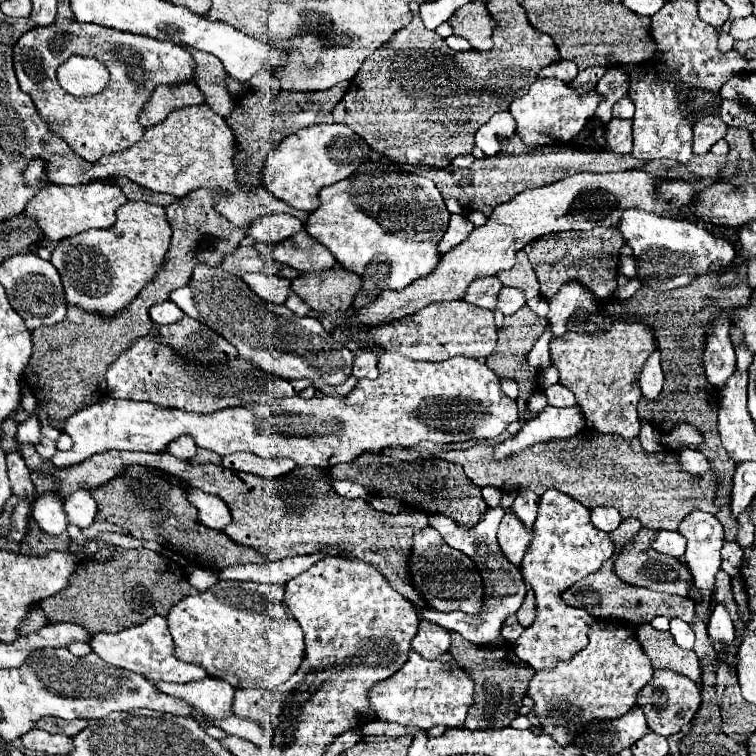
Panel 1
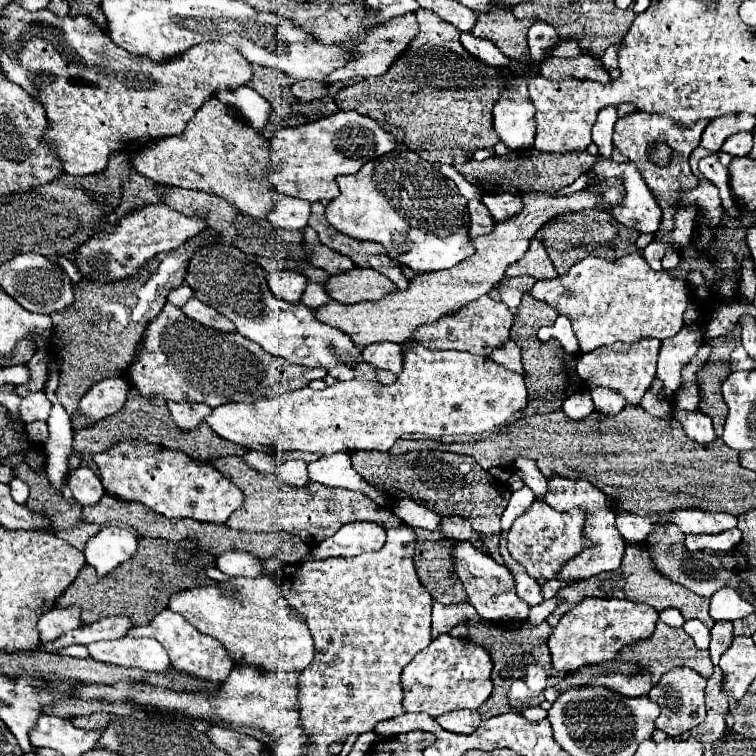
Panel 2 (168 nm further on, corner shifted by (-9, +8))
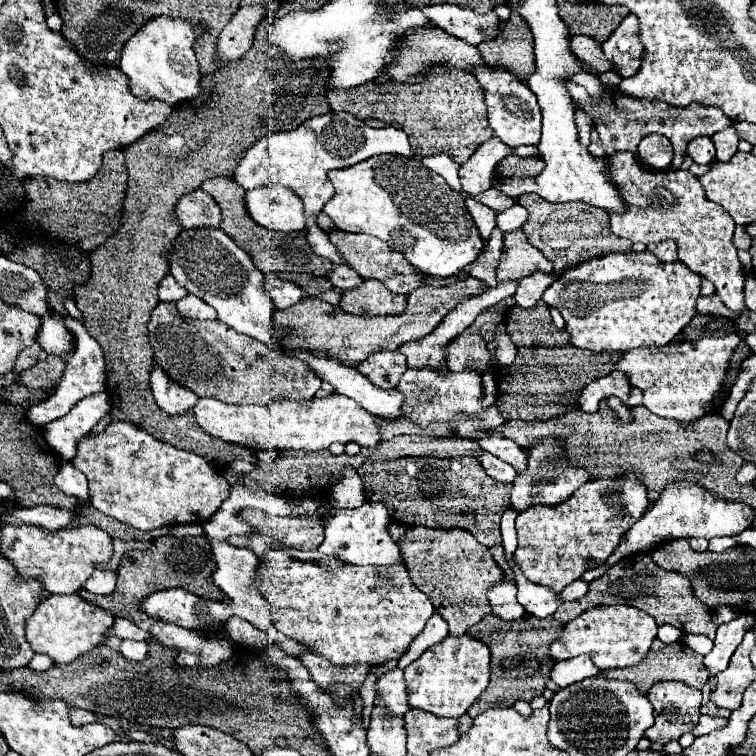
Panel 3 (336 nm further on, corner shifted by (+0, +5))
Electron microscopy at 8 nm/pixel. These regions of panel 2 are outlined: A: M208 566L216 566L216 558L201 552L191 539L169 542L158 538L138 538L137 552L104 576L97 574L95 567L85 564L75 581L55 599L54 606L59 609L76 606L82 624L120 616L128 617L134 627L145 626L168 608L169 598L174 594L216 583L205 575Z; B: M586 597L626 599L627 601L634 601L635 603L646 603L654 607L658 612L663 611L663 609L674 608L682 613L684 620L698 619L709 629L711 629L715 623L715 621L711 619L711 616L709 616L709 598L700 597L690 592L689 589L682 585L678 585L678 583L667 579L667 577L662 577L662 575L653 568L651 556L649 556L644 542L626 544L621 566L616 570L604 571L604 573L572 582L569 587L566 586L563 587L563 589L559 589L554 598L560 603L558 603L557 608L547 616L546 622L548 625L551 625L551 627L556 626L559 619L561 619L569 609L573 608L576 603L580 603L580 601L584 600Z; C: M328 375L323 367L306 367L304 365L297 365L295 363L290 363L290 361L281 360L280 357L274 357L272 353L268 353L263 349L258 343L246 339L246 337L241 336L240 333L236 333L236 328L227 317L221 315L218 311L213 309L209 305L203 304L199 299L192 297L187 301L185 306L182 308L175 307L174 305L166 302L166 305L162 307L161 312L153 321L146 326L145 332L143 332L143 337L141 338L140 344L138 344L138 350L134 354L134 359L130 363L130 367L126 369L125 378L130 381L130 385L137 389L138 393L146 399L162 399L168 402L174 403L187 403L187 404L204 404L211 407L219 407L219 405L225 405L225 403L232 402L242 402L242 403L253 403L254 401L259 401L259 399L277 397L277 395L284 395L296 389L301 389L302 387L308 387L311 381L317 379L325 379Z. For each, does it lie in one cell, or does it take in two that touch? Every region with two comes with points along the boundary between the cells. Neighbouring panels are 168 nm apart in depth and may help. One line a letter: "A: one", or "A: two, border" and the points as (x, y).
A: one
B: one
C: two, border (182, 308), (181, 310), (185, 315), (204, 326), (223, 332), (235, 332)

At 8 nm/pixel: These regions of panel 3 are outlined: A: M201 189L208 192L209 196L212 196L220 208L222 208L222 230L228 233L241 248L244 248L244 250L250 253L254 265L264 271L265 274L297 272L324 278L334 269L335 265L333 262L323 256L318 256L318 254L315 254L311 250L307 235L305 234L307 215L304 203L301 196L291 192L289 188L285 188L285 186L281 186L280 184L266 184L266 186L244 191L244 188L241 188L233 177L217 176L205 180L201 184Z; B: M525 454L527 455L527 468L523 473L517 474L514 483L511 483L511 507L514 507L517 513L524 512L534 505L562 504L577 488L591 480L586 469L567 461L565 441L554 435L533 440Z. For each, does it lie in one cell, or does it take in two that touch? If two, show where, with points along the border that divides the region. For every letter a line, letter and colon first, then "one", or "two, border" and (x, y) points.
A: two, border (245, 191), (243, 195), (244, 207), (247, 213), (261, 226), (284, 232), (304, 231)
B: one

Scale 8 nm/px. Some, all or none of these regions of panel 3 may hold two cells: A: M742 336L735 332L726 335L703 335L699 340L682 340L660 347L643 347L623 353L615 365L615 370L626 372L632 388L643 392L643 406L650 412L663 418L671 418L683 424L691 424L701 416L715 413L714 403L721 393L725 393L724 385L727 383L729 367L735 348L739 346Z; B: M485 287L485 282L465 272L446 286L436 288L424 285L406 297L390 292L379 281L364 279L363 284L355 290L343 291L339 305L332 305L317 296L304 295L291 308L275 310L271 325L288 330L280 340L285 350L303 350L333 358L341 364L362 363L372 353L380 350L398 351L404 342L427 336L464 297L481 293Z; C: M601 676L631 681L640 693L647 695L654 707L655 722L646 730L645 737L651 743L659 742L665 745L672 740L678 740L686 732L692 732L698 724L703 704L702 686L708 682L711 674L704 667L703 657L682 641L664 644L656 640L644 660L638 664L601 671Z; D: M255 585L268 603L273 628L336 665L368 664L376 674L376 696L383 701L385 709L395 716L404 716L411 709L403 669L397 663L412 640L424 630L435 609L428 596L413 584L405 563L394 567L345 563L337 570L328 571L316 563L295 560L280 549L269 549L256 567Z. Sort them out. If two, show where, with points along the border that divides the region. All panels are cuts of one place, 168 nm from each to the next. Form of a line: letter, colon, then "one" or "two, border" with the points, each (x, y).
A: one
B: two, border (407, 297), (406, 308), (395, 315), (364, 316), (349, 313), (338, 307)
C: two, border (700, 690), (676, 680), (663, 680), (657, 682), (647, 694)
D: one

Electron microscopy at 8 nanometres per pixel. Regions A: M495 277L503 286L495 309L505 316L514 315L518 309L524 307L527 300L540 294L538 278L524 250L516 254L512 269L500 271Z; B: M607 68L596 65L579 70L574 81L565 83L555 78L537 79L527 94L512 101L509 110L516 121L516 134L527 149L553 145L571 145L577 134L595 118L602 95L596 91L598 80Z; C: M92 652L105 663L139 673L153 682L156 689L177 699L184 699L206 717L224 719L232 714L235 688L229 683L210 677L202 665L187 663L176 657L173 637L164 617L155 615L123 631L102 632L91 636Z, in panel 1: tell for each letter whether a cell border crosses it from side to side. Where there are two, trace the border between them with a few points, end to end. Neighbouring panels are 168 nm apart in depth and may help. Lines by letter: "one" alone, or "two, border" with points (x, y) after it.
A: two, border (503, 286), (514, 286), (527, 299)
B: two, border (568, 84), (580, 92), (595, 88)
C: two, border (209, 676), (185, 683), (164, 680), (153, 682)

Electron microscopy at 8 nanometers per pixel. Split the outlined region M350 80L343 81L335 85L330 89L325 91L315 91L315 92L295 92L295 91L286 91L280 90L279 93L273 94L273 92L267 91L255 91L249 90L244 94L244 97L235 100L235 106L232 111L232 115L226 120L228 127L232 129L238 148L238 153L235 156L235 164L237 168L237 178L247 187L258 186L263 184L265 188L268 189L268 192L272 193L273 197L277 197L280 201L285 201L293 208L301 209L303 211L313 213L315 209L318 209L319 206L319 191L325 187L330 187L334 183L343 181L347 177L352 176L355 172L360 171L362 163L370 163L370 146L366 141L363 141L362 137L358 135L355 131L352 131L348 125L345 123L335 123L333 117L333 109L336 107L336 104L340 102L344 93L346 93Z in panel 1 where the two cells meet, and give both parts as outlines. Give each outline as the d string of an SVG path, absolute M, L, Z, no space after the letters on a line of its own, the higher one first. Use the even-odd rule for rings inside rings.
M350 80L343 81L325 91L295 92L280 90L279 93L249 90L244 97L235 100L232 115L226 120L232 129L238 148L235 156L237 178L247 187L263 184L263 171L267 155L288 135L317 123L334 122L333 109L346 93Z
M317 123L288 135L276 144L265 161L263 185L273 197L277 197L280 201L285 201L293 208L313 213L319 206L319 191L360 171L362 163L370 163L370 151L368 143L345 123Z

